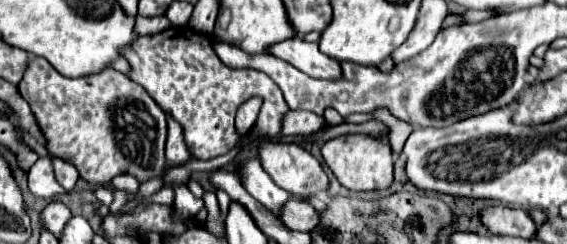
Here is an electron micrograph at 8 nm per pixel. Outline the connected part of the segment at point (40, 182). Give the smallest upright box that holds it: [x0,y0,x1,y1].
[28,157,65,198]

